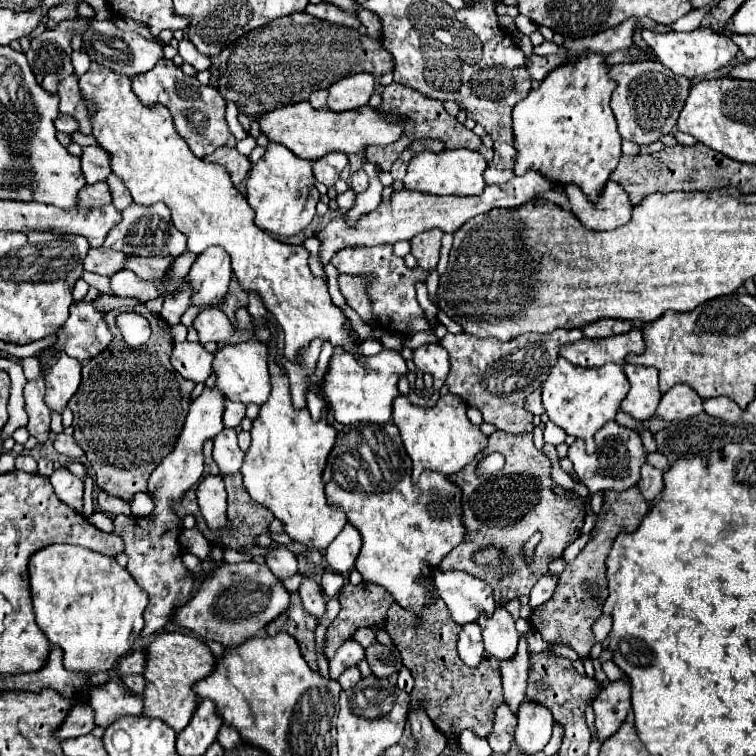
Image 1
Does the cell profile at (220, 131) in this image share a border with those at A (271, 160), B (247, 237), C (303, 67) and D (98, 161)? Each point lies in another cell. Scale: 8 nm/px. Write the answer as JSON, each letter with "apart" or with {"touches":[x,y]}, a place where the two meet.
{"A":"apart","B":{"touches":[170,115]},"C":{"touches":[221,95]},"D":"apart"}

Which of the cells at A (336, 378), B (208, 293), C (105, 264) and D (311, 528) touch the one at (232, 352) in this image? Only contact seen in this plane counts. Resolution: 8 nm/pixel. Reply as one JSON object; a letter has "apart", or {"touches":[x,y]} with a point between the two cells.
{"A":"apart","B":"apart","C":"apart","D":{"touches":[269,376]}}

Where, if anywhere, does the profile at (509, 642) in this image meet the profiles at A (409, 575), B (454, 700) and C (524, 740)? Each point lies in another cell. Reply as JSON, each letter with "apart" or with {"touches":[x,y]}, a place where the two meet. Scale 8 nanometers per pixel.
{"A":"apart","B":{"touches":[492,655]},"C":"apart"}

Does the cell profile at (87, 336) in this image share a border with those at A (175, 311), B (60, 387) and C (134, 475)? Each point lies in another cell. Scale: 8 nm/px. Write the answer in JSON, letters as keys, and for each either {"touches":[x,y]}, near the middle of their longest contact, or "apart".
{"A":"apart","B":{"touches":[70,356]},"C":{"touches":[100,352]}}

